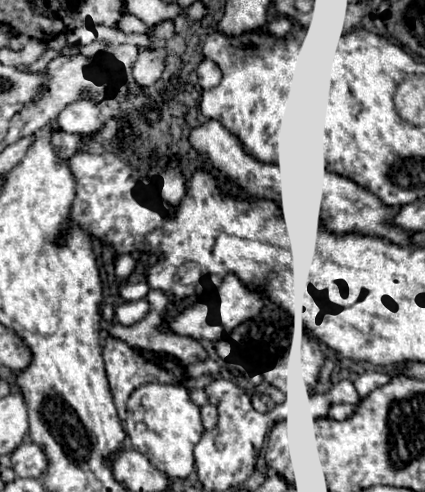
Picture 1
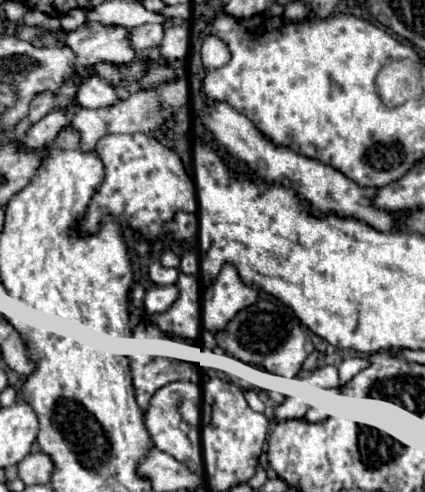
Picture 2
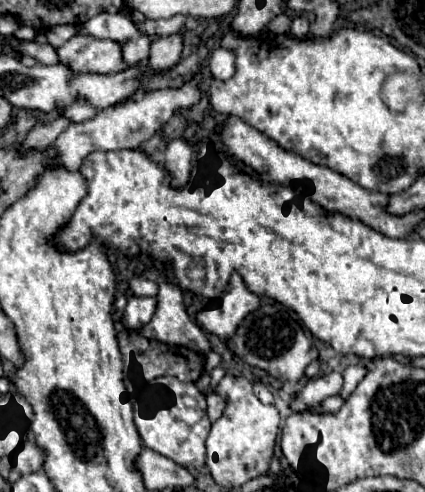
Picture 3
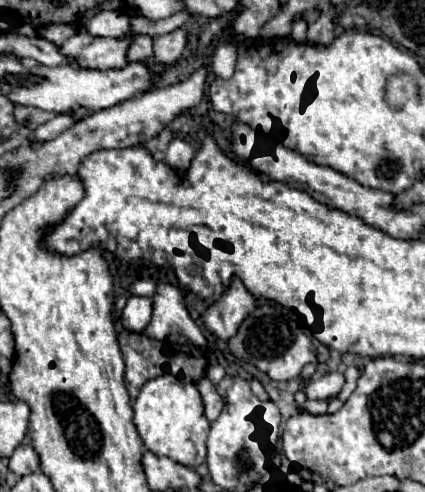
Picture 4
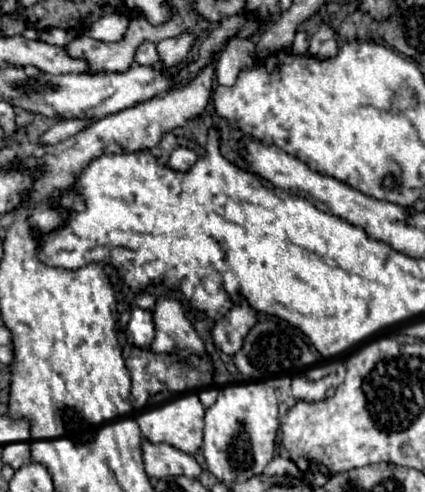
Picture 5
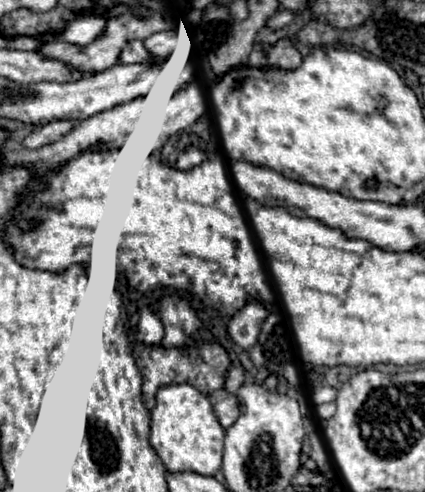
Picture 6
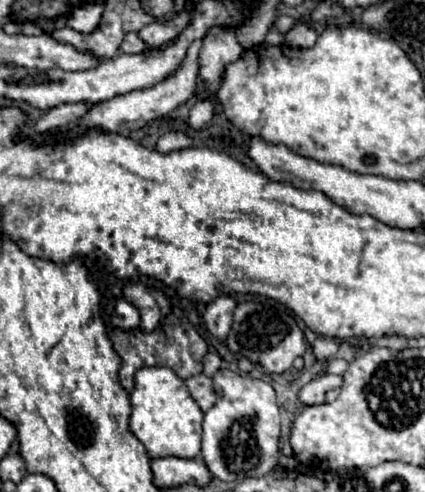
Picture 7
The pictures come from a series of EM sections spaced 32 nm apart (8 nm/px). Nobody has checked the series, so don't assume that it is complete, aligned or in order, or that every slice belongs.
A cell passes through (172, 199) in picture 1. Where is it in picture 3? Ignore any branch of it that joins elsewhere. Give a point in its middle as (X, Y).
(179, 155)

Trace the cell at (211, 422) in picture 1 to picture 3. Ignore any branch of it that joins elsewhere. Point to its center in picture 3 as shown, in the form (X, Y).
(216, 404)

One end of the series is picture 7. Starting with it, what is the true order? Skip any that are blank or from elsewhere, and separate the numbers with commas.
7, 6, 5, 4, 3, 2, 1

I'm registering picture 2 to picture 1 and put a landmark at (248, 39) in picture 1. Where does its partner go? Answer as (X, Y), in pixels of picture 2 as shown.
(260, 19)

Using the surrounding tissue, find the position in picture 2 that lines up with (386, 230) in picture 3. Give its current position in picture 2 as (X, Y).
(380, 223)

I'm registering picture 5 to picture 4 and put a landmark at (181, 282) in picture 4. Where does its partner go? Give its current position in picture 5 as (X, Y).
(185, 294)

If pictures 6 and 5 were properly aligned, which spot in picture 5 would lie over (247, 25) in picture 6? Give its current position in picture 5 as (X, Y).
(291, 15)

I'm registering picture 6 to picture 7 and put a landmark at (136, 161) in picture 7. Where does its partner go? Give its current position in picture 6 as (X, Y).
(156, 178)

